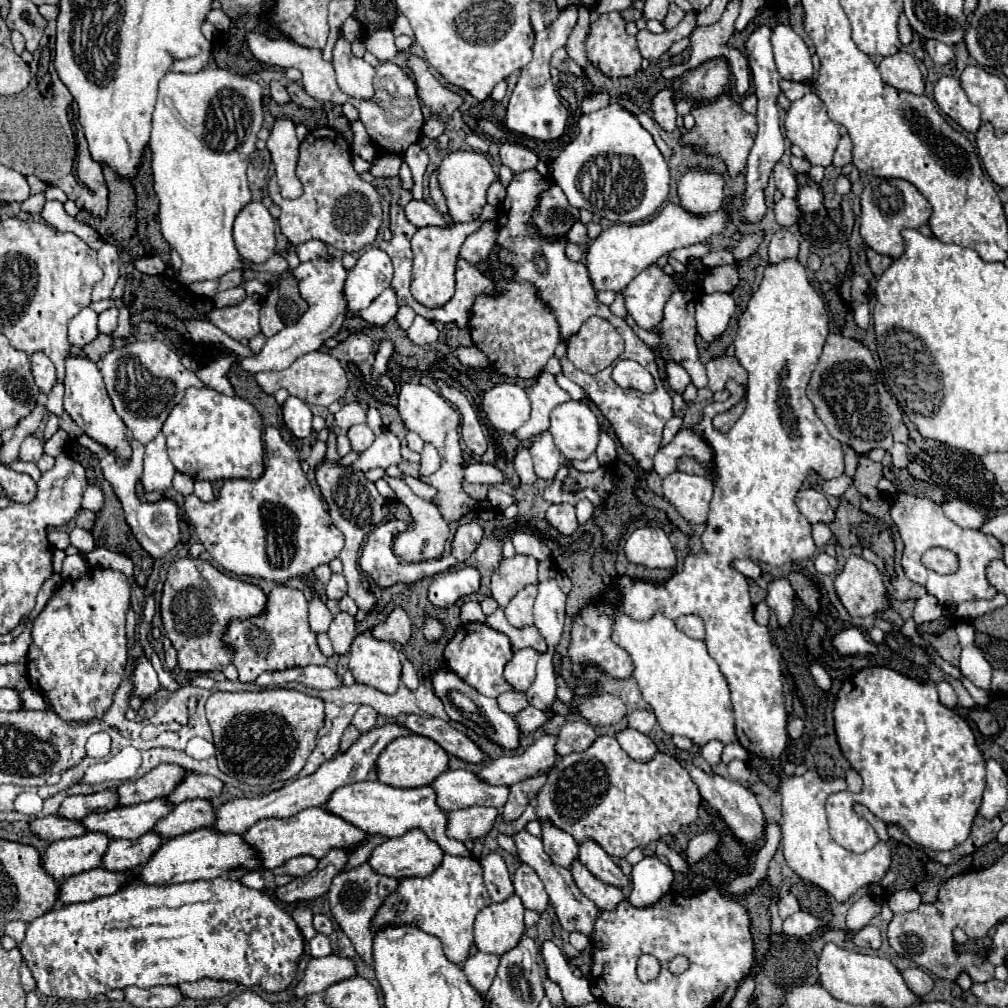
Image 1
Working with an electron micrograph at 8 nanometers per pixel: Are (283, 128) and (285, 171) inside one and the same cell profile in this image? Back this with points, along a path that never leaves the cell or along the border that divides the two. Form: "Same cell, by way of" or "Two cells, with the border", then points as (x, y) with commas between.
Same cell, by way of (281, 150)

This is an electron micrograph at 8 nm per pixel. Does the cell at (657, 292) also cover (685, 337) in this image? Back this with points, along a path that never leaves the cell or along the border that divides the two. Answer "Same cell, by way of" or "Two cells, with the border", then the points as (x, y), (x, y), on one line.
Two cells, with the border (635, 324), (638, 327), (642, 327), (642, 329), (646, 329), (646, 331), (656, 330), (657, 326), (663, 321), (668, 299), (679, 288)

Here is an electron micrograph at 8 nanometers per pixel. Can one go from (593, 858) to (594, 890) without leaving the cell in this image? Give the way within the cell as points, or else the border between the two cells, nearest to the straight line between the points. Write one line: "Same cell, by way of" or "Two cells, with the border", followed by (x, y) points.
Two cells, with the border (579, 860), (596, 879), (600, 879), (606, 885), (613, 885), (622, 890)

